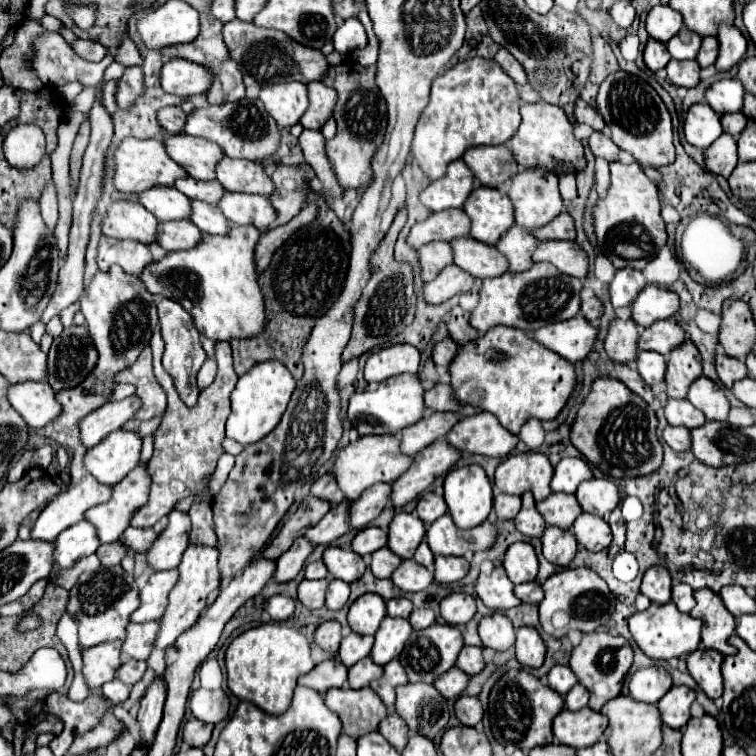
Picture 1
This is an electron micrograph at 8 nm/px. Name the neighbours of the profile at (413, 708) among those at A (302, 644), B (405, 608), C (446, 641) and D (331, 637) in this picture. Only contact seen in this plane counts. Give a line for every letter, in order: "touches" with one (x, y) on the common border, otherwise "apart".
A: apart
B: apart
C: touches (421, 681)
D: apart

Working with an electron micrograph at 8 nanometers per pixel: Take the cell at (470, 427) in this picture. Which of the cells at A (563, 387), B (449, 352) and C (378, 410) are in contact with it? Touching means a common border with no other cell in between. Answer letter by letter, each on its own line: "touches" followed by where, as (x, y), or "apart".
A: touches (499, 421)
B: apart
C: apart

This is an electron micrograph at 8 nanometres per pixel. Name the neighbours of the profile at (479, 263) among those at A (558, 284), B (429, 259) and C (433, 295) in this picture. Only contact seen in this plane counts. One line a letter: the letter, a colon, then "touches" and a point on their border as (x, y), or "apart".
A: touches (494, 276)
B: touches (452, 251)
C: touches (465, 271)

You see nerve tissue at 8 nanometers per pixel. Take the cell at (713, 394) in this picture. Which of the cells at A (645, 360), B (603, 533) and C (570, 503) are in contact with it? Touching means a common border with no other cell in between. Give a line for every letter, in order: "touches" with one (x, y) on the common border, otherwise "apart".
A: apart
B: apart
C: apart

